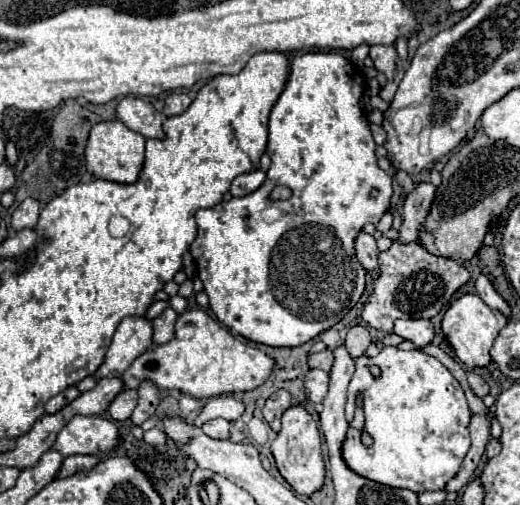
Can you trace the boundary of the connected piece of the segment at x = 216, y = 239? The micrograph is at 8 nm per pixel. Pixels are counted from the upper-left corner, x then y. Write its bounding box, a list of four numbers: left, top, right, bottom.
[190,52,392,348]

